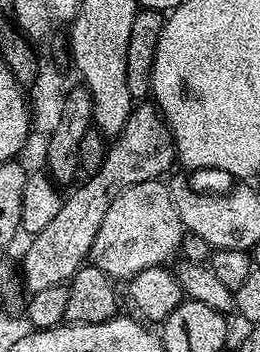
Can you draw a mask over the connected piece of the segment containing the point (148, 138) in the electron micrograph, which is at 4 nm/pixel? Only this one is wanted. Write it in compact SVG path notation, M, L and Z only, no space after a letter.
M151 102L136 103L123 129L110 141L101 170L90 173L83 185L80 183L72 187L66 193L61 210L57 210L53 222L30 237L31 245L23 256L23 272L21 268L22 287L24 284L26 291L32 293L46 290L49 286L67 284L75 271L84 267L85 261L92 255L98 228L113 202L131 186L159 180L162 172L169 171L171 163L174 165L176 160L171 132L159 115L158 108Z

